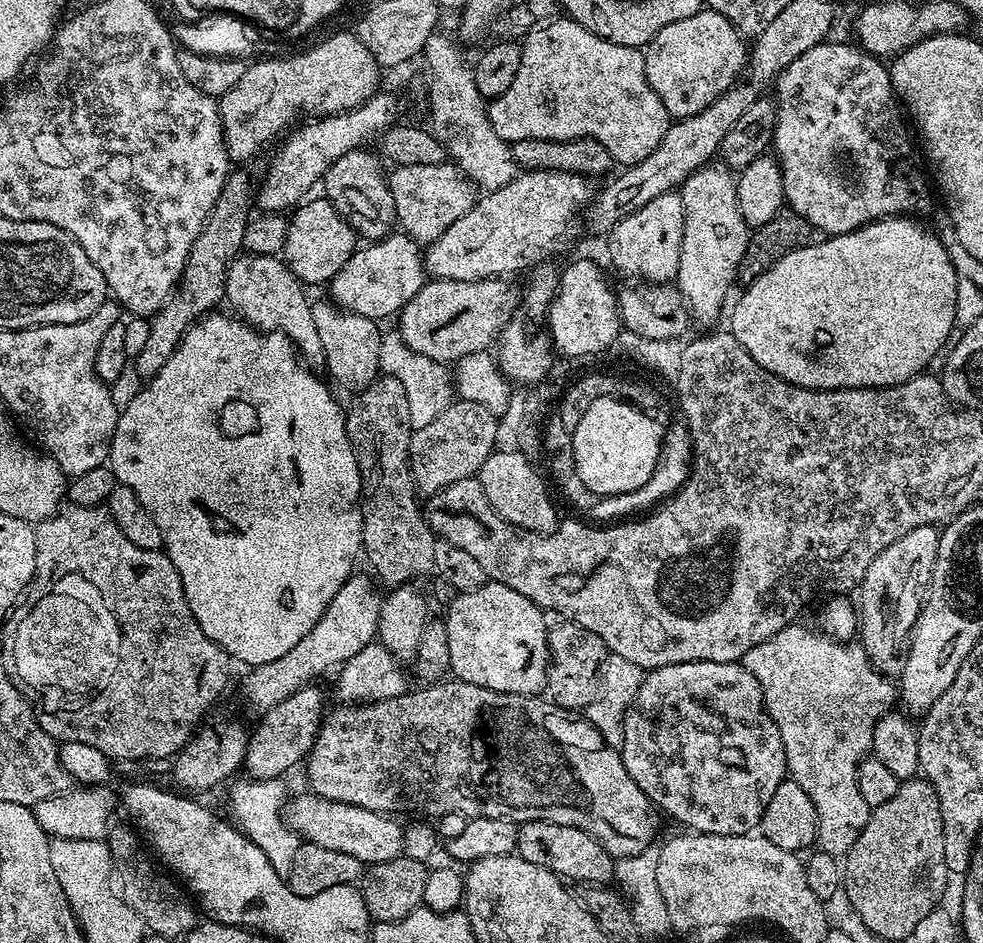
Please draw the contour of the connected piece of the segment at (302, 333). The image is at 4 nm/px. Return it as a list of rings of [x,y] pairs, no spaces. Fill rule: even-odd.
[[[240,254],[228,265],[224,295],[227,303],[237,308],[239,319],[261,332],[281,332],[309,365],[320,366],[324,362],[324,347],[318,338],[318,326],[314,326],[313,301],[304,292],[305,285],[280,256]]]

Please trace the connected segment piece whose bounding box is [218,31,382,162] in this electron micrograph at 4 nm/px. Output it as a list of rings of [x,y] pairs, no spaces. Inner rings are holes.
[[[355,31],[336,32],[333,36],[326,37],[321,44],[314,45],[309,52],[300,52],[297,56],[286,57],[285,60],[280,59],[260,58],[249,63],[242,78],[235,82],[224,96],[219,97],[220,121],[224,127],[224,144],[228,147],[229,161],[250,159],[267,140],[275,141],[299,112],[316,112],[312,114],[324,116],[349,112],[351,108],[359,108],[361,104],[365,104],[381,87],[382,65],[373,58],[370,49],[361,42]]]

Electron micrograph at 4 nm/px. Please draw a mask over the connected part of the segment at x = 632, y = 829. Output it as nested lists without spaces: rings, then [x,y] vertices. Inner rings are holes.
[[[611,747],[609,752],[604,749],[596,752],[587,752],[576,760],[580,764],[580,776],[584,776],[584,784],[588,784],[588,792],[592,792],[592,804],[596,804],[596,816],[600,820],[612,820],[608,824],[608,832],[596,832],[594,838],[600,836],[597,842],[614,858],[633,856],[639,852],[645,852],[647,848],[653,847],[652,839],[660,828],[661,813],[658,811],[651,798],[642,791],[638,782],[630,778],[623,760],[620,759],[619,751]],[[604,776],[604,780],[600,780]],[[612,780],[620,780],[620,792],[612,792]]]

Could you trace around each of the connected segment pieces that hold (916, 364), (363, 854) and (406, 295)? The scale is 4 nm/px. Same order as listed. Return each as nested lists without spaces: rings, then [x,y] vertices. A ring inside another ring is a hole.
[[[889,218],[886,220],[876,220],[872,224],[866,225],[865,228],[859,228],[853,232],[847,232],[841,236],[828,236],[821,244],[817,242],[809,242],[804,247],[794,250],[790,254],[786,254],[782,258],[778,258],[778,262],[774,262],[774,266],[770,266],[770,270],[763,272],[753,284],[747,285],[743,289],[744,293],[740,296],[740,301],[732,308],[732,325],[730,331],[734,338],[738,338],[738,342],[746,350],[746,354],[750,354],[750,358],[754,358],[754,362],[758,362],[758,366],[762,366],[766,370],[770,370],[770,374],[774,374],[778,378],[785,380],[787,384],[793,384],[799,388],[812,388],[815,392],[829,392],[835,388],[889,388],[895,384],[901,384],[911,378],[911,376],[919,376],[925,371],[924,368],[936,355],[941,355],[940,347],[948,344],[948,336],[957,327],[958,319],[956,317],[956,274],[951,258],[948,256],[948,249],[945,241],[940,241],[932,232],[927,232],[920,224],[915,224],[912,218]]]
[[[313,792],[291,797],[283,808],[288,824],[309,844],[326,846],[326,850],[339,850],[360,860],[361,865],[371,866],[392,860],[404,850],[404,828],[399,819],[383,812],[350,806],[349,803],[324,799]]]
[[[396,230],[383,240],[357,247],[346,266],[342,266],[342,270],[338,270],[338,274],[334,274],[330,281],[330,300],[343,311],[384,322],[387,316],[395,317],[425,283],[426,273],[421,245],[403,231]]]

